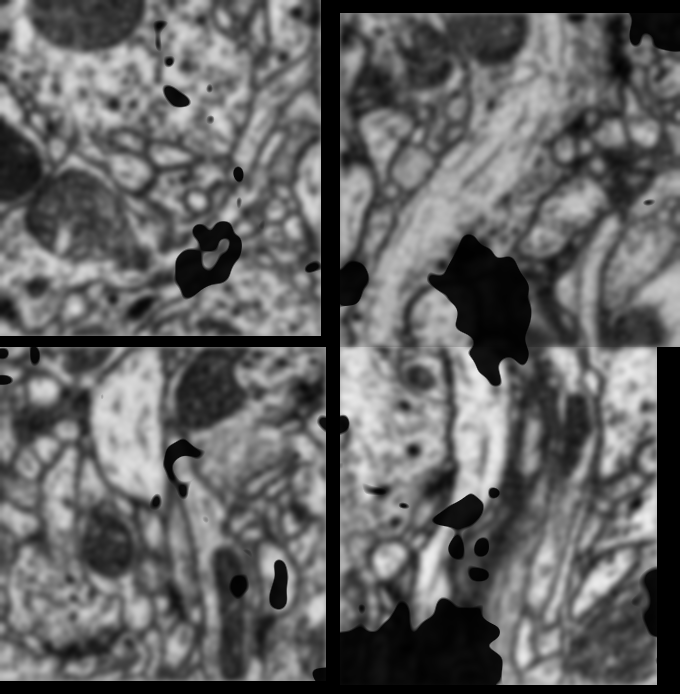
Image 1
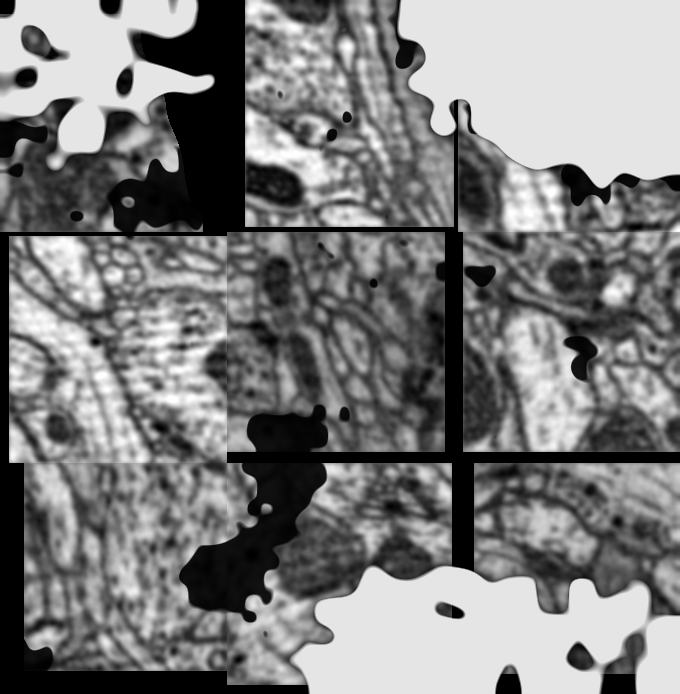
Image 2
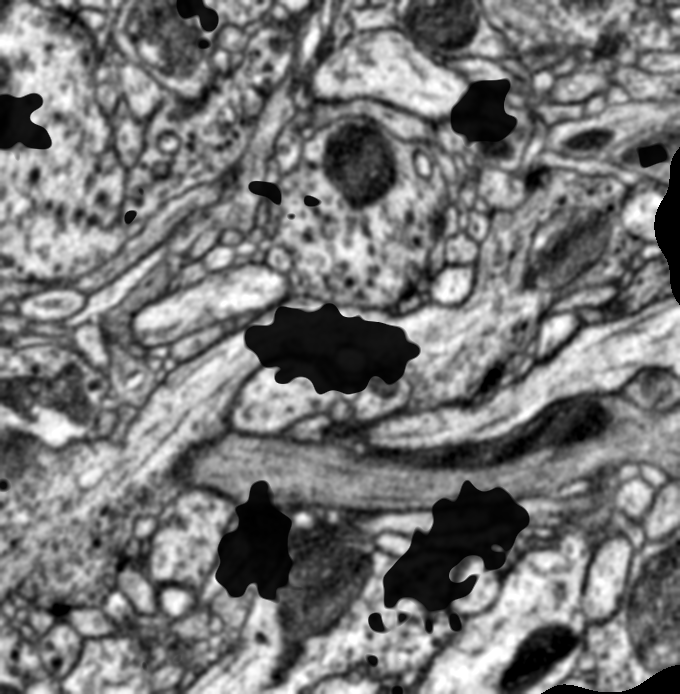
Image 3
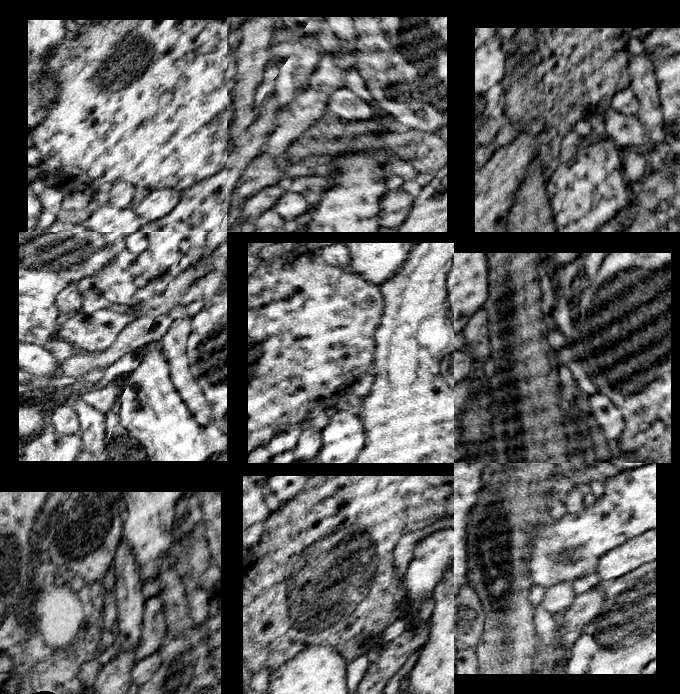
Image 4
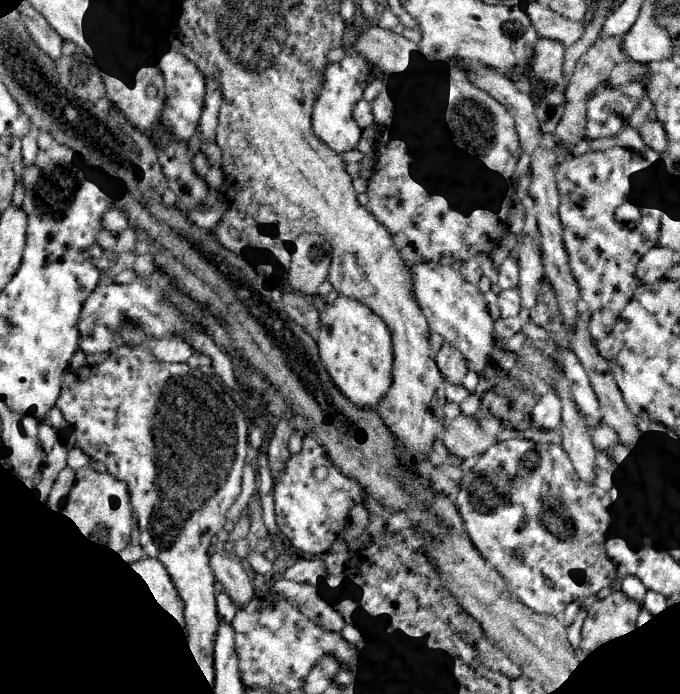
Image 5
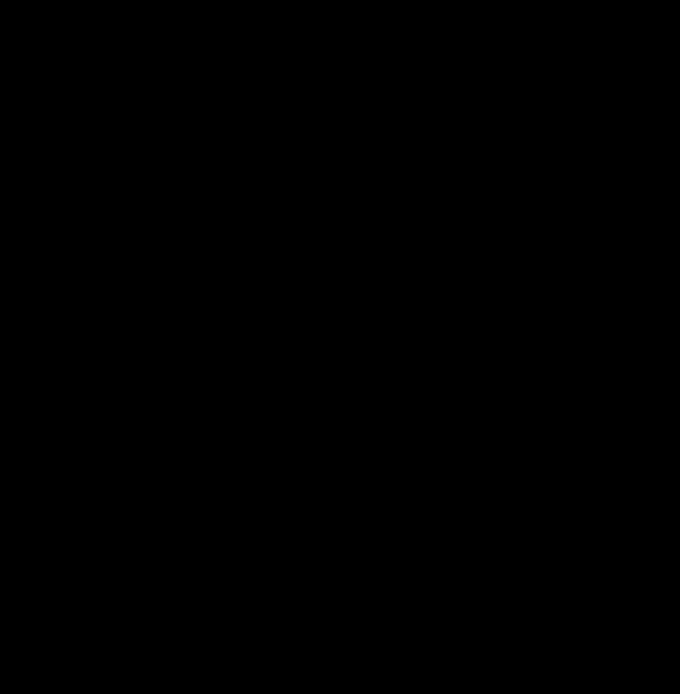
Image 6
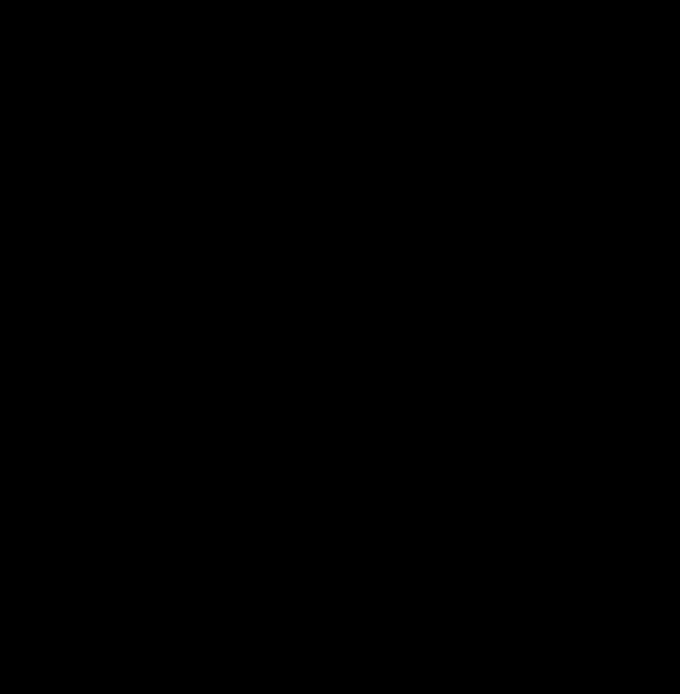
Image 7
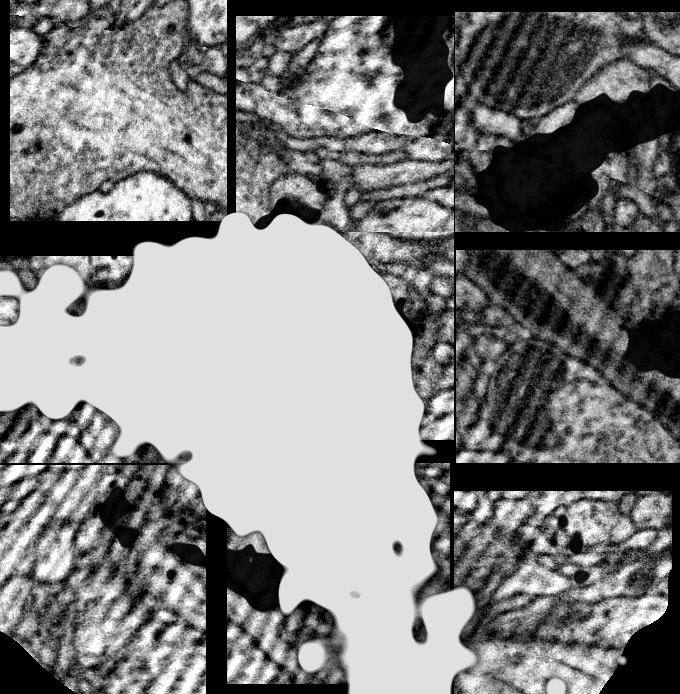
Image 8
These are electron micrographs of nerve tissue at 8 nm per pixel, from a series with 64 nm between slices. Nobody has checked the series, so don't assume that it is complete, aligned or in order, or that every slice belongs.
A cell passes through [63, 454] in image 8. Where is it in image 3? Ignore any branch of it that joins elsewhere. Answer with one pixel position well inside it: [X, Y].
[367, 19]

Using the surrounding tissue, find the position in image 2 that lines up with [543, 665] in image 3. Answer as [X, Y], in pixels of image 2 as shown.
[260, 191]

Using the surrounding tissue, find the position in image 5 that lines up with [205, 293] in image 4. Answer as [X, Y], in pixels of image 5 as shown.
[526, 169]

